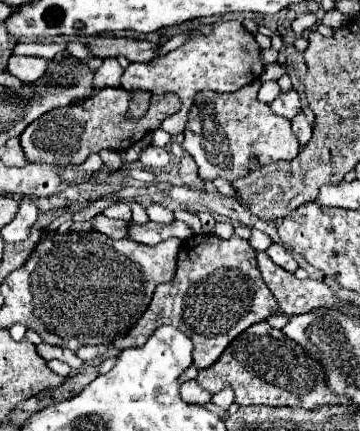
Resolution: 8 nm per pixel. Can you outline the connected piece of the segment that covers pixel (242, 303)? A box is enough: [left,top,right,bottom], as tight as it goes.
[114,234,278,370]

